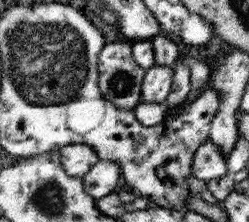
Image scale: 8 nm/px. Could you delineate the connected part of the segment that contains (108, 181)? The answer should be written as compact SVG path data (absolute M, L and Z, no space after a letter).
M100 160L84 179L88 194L98 201L115 193L123 184L120 167L111 160Z

